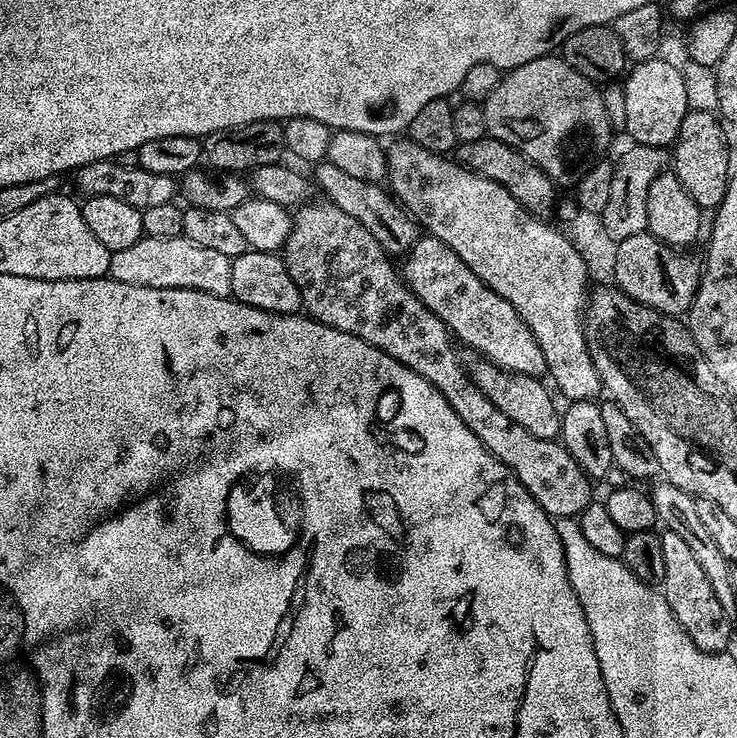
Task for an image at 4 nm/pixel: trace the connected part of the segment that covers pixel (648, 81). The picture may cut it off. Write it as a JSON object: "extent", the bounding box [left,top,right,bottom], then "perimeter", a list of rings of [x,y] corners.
{"extent":[623,58,690,149],"perimeter":[[[659,58],[641,60],[631,65],[623,85],[626,94],[626,132],[633,136],[631,139],[635,143],[667,149],[675,141],[682,118],[686,118],[690,110],[681,69]]]}

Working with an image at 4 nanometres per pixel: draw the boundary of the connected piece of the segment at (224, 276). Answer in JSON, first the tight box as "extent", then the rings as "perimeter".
{"extent":[108,235,231,297],"perimeter":[[[145,235],[134,242],[134,246],[126,246],[126,250],[112,253],[108,276],[118,282],[130,282],[130,286],[202,290],[206,294],[231,297],[231,265],[231,256],[215,252],[206,246],[198,246],[184,235],[178,238],[154,238]]]}

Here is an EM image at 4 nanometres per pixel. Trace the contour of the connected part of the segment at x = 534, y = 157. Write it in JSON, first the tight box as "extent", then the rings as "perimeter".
{"extent":[482,54,614,186],"perimeter":[[[549,54],[534,58],[522,66],[505,71],[494,94],[490,94],[482,104],[488,136],[500,140],[521,152],[526,159],[534,162],[552,179],[553,185],[575,186],[587,174],[592,165],[605,155],[614,129],[602,106],[600,88],[587,80],[578,70],[574,70],[559,55]]]}

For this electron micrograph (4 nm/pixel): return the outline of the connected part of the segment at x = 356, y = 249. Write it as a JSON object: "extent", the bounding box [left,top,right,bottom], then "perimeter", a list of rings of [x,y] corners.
{"extent":[282,198,594,518],"perimeter":[[[325,198],[317,199],[305,202],[295,209],[290,238],[286,238],[282,249],[286,270],[290,270],[294,286],[298,286],[303,311],[334,330],[342,330],[346,334],[354,334],[354,338],[362,338],[362,342],[370,342],[370,346],[390,354],[390,358],[402,362],[402,366],[426,378],[426,382],[430,382],[430,386],[434,386],[434,390],[438,390],[438,394],[442,394],[442,398],[450,402],[450,410],[454,410],[454,414],[458,414],[458,418],[466,422],[470,434],[474,434],[474,438],[478,438],[478,442],[482,442],[482,446],[486,446],[486,450],[494,454],[498,462],[502,462],[515,474],[520,485],[532,495],[534,502],[538,502],[538,506],[542,506],[545,514],[553,518],[579,517],[580,512],[593,503],[594,496],[593,481],[580,469],[578,462],[574,462],[574,458],[559,439],[534,438],[530,430],[522,430],[518,422],[506,418],[506,414],[502,414],[502,410],[498,410],[498,406],[494,406],[494,402],[490,402],[490,398],[486,398],[486,394],[482,394],[482,390],[474,386],[465,361],[460,361],[460,356],[456,353],[457,345],[452,333],[442,322],[442,318],[434,315],[411,292],[397,265],[396,268],[392,265],[393,257],[385,252],[378,238],[374,238],[374,234],[370,234],[366,226],[350,218],[346,210],[338,210],[338,206]]]}

